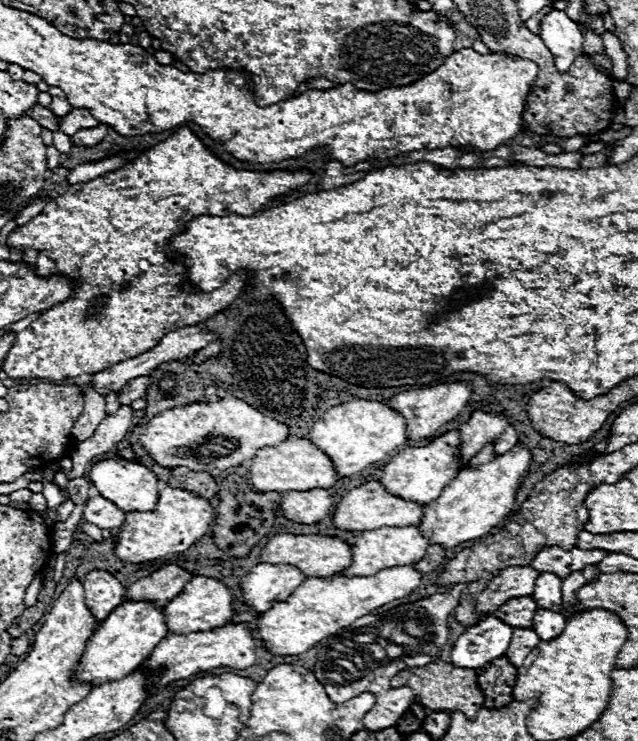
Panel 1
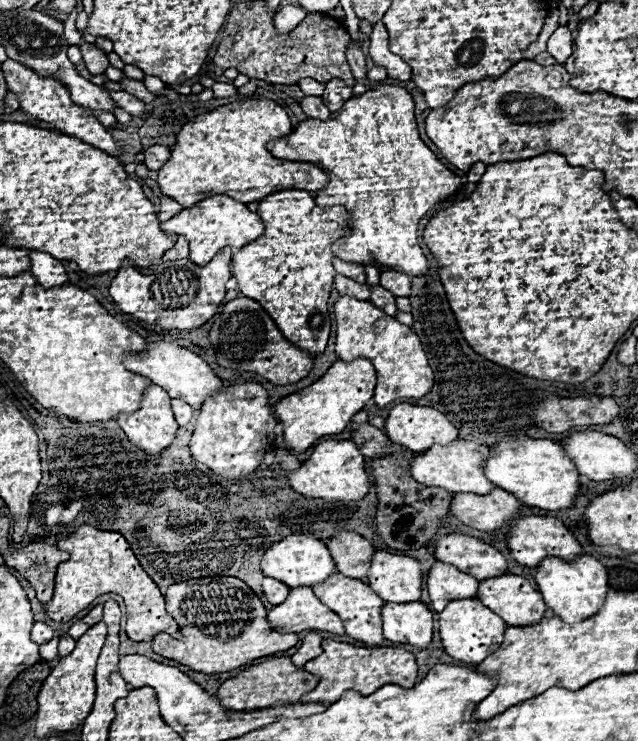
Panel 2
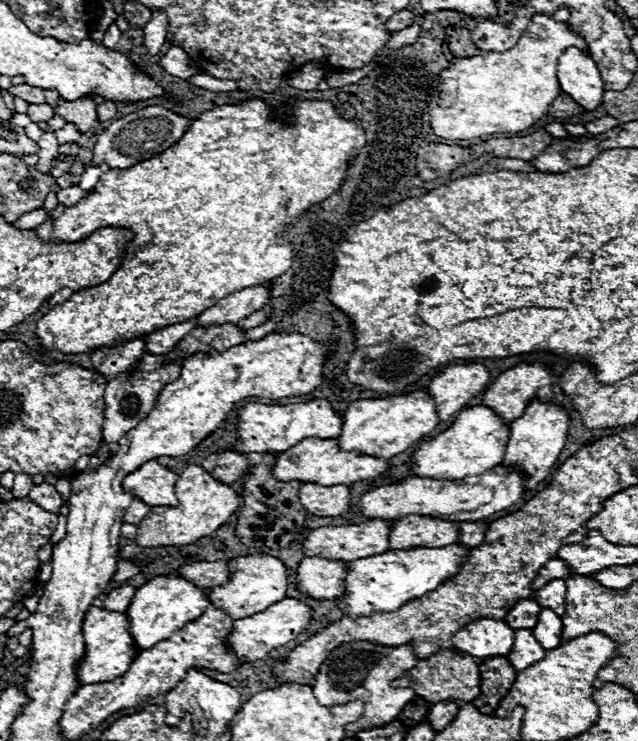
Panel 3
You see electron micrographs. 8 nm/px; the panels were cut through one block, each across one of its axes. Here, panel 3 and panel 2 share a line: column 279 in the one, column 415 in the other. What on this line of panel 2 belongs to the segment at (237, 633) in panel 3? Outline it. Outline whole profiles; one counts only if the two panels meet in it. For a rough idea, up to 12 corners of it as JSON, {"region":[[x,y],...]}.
{"region":[[384,604],[390,642],[428,648],[434,618],[426,604]]}

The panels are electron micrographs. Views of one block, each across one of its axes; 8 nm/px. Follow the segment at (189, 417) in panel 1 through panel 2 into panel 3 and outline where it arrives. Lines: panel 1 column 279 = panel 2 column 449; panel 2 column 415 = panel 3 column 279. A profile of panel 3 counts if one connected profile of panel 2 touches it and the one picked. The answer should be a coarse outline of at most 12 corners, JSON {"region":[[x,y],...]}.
{"region":[[328,400],[246,404],[238,452],[286,452],[304,438],[338,438]]}

